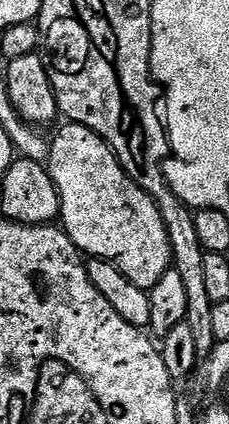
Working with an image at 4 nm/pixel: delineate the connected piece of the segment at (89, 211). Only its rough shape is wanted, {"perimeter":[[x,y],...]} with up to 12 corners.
{"perimeter":[[83,125],[52,137],[61,228],[149,291],[172,265],[157,203]]}

